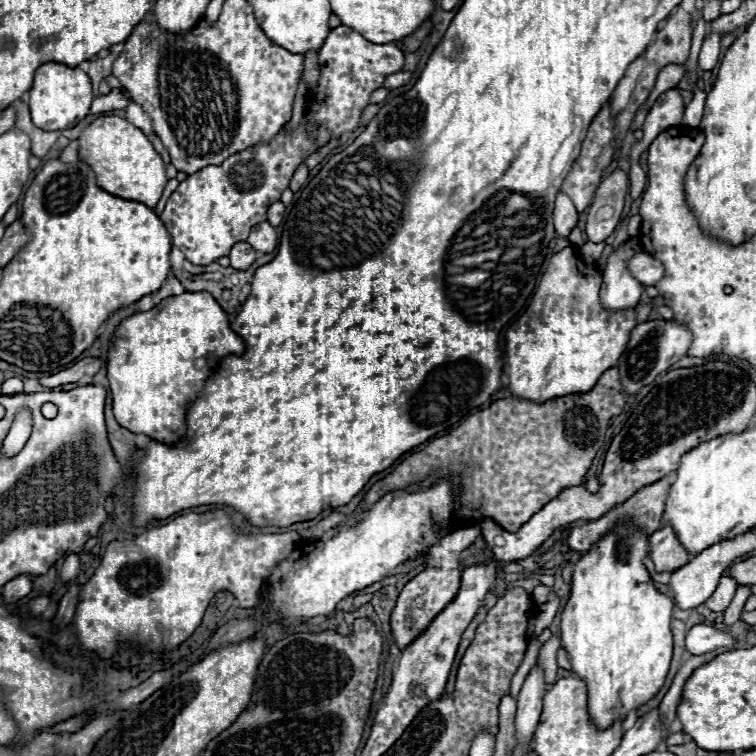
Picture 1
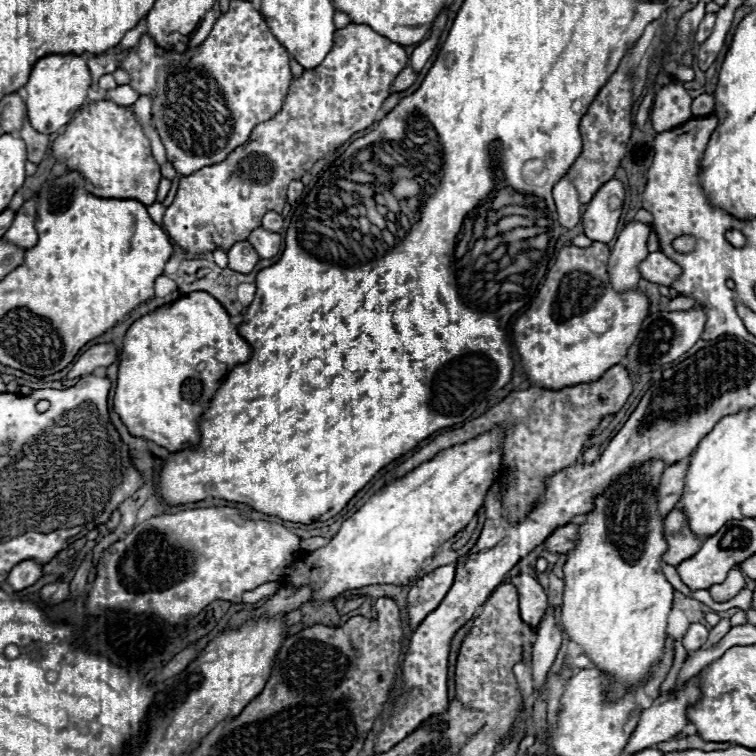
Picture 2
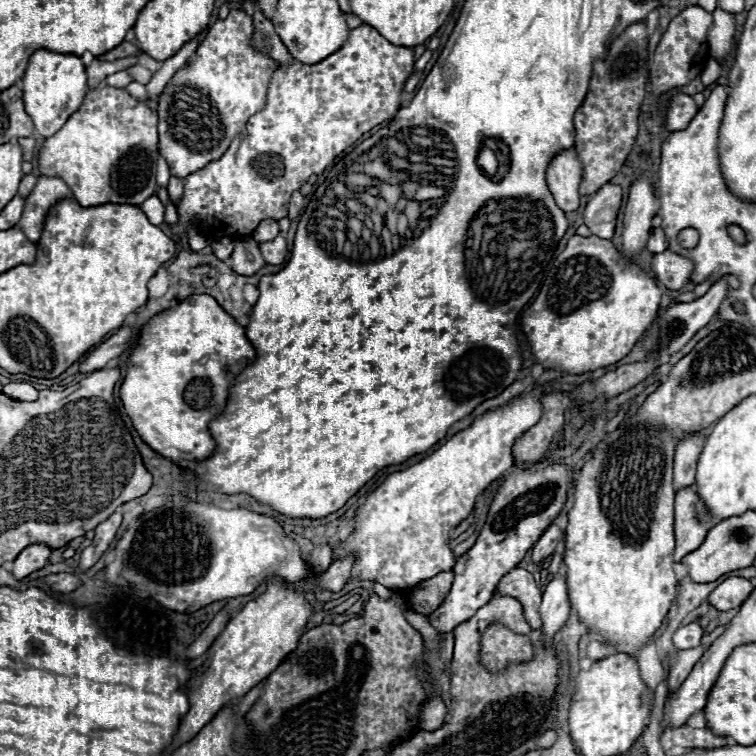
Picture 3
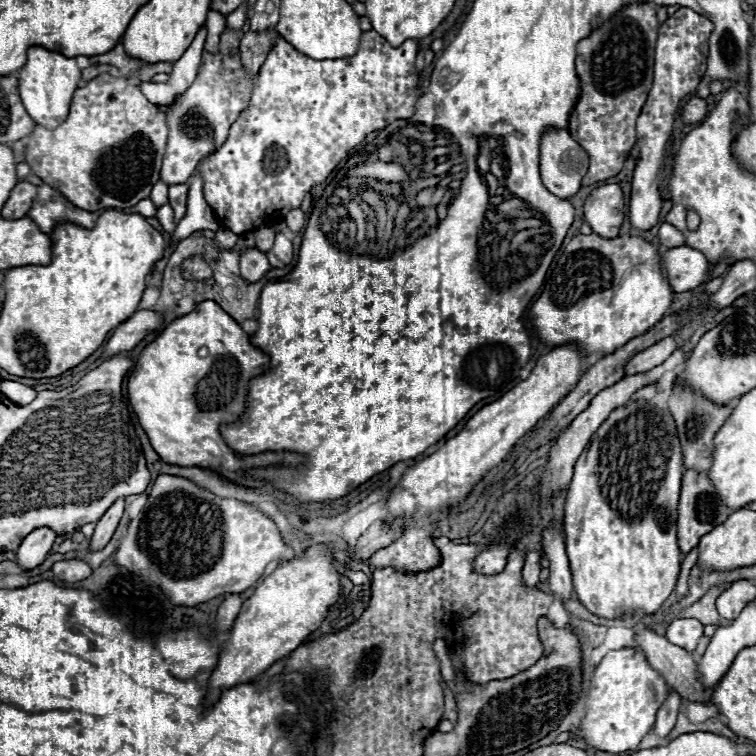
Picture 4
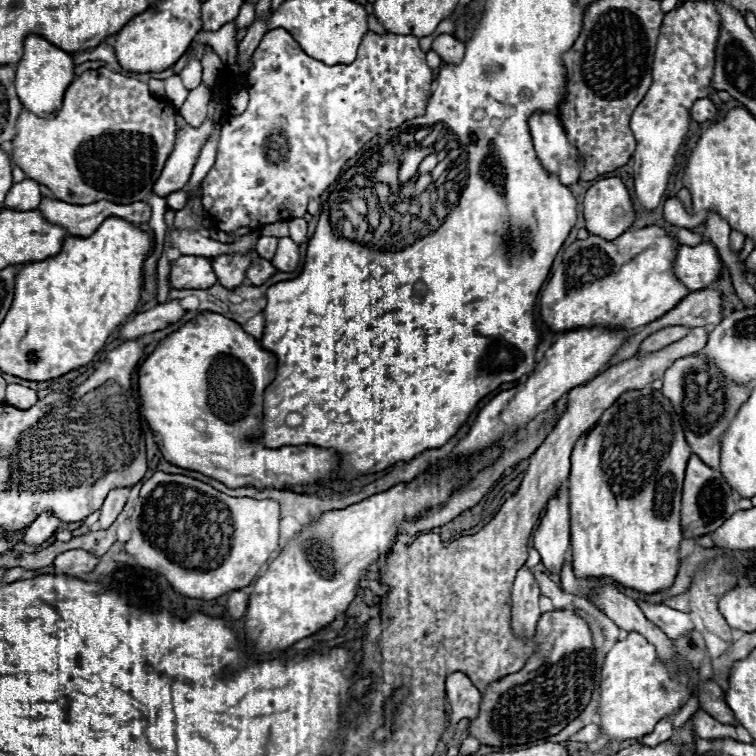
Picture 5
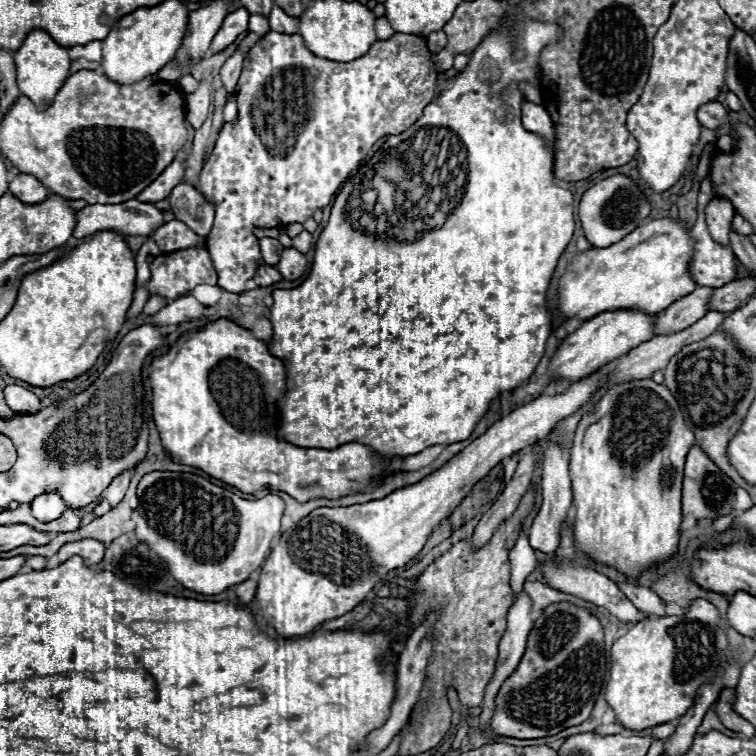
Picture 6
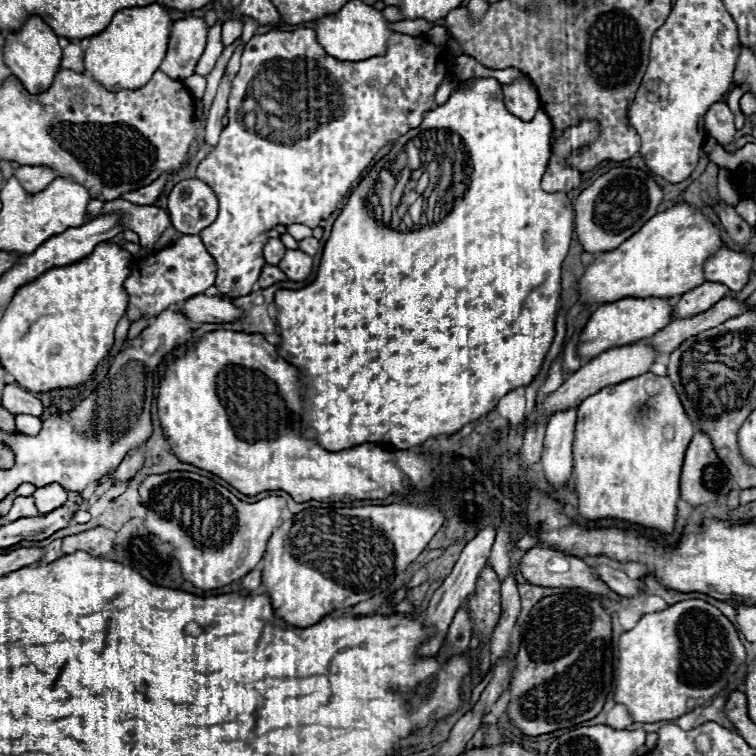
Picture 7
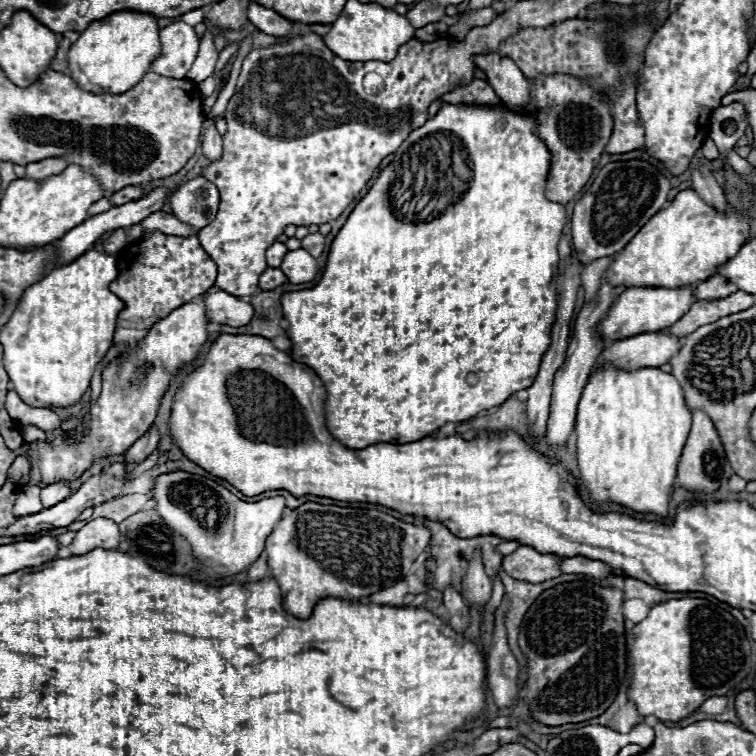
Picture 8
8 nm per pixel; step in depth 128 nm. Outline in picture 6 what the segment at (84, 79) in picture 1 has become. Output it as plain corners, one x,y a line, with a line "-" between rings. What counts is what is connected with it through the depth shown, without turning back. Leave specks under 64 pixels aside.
32,30
24,44
14,52
14,62
16,62
16,82
20,88
20,94
30,98
36,108
44,110
56,96
56,92
62,88
64,80
70,76
70,56
68,50
58,46
50,34
42,30

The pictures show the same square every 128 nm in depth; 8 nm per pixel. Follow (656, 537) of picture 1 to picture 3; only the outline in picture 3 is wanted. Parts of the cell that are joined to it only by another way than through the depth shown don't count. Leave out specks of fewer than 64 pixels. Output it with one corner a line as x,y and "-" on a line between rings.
692,486
680,490
674,500
674,562
680,562
688,552
694,552
704,542
706,532
716,524
718,520
708,514

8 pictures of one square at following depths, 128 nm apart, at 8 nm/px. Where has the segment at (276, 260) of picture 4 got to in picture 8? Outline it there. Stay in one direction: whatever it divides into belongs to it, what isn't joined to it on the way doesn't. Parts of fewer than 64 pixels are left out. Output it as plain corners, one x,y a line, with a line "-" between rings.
298,248
298,250
290,250
284,256
280,270
286,274
286,278
292,284
302,284
302,282
310,282
316,276
318,266
316,260
304,248

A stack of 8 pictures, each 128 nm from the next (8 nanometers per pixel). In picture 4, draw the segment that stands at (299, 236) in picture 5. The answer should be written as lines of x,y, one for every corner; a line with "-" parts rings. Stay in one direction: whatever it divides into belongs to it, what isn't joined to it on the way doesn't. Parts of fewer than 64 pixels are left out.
300,208
288,212
288,216
286,216
286,224
288,224
288,228
290,228
294,234
304,228
304,222
306,222
306,220
304,220
304,212
302,212

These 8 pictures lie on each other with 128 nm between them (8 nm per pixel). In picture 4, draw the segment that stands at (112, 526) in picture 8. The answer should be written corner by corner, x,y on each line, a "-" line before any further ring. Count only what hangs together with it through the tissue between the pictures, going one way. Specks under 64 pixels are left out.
66,560
66,562
56,562
52,566
52,572
58,580
62,582
80,582
92,574
90,566
82,560

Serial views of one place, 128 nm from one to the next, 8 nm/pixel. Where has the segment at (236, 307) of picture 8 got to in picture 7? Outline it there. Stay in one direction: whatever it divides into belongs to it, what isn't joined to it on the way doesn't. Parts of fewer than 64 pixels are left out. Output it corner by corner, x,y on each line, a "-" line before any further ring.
204,294
184,300
182,304
176,306
176,310
182,312
194,324
202,322
222,324
222,322
234,322
242,316
242,310
236,308
228,298
218,298
218,296
212,298

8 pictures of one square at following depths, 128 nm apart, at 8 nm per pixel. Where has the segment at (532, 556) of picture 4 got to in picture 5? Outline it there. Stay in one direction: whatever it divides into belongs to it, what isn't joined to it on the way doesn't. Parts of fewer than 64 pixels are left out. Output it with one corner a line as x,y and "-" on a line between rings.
520,568
516,574
516,582
512,588
512,626
518,636
530,638
538,618
542,616
538,610
540,588
534,580
534,572
530,568

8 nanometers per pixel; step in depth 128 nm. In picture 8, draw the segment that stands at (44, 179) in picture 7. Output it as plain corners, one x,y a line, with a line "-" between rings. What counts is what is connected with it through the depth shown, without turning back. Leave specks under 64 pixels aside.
46,158
46,160
40,160
40,162
30,162
30,164
26,164
24,178
28,178
28,180
44,180
48,176
60,174
66,166
68,166
68,162
64,158

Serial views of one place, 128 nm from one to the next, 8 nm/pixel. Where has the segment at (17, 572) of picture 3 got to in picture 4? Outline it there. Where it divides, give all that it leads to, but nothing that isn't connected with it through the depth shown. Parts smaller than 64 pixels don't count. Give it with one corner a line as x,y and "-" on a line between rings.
36,528
34,532
30,532
20,548
16,550
16,562
22,570
32,570
36,566
40,566
48,552
52,550
52,544
56,540
56,534
50,528

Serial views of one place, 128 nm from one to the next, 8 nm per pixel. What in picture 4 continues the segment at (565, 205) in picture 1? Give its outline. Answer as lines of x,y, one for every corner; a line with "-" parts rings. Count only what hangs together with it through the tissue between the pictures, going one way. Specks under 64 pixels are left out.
554,128
546,130
540,144
540,174
544,186
558,198
568,200
576,196
576,192
580,190
580,182
586,172
588,172
588,154
578,142
572,140
568,130
554,130

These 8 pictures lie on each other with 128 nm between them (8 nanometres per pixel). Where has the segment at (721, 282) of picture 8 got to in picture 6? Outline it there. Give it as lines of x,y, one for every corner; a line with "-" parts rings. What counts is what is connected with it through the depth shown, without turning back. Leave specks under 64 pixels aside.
696,288
692,294
670,304
662,316
658,316
654,326
654,336
660,332
680,332
680,328
688,328
688,324
696,324
704,312
708,312
708,298
712,288

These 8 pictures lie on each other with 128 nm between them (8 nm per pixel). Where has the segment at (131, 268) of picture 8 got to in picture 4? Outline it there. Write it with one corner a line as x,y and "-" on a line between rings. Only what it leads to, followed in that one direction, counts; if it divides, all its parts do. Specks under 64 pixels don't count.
192,256
182,264
182,276
188,280
208,280
212,276
212,270
200,256

